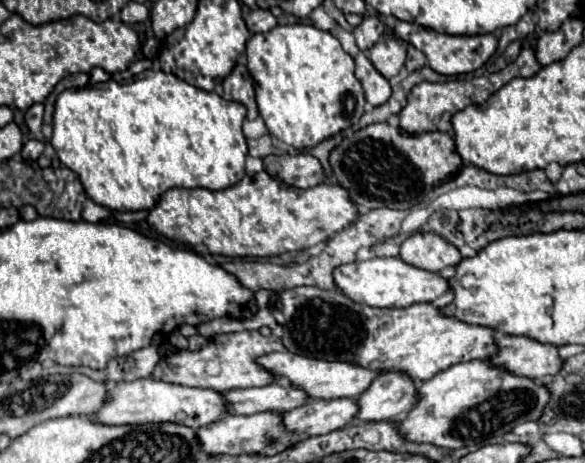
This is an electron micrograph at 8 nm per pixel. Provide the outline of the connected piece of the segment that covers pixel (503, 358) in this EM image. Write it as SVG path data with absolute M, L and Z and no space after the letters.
M504 332L496 334L498 354L492 356L492 364L504 366L512 374L528 378L544 378L546 374L558 374L564 358L558 354L558 346L542 344L528 336L510 336Z

